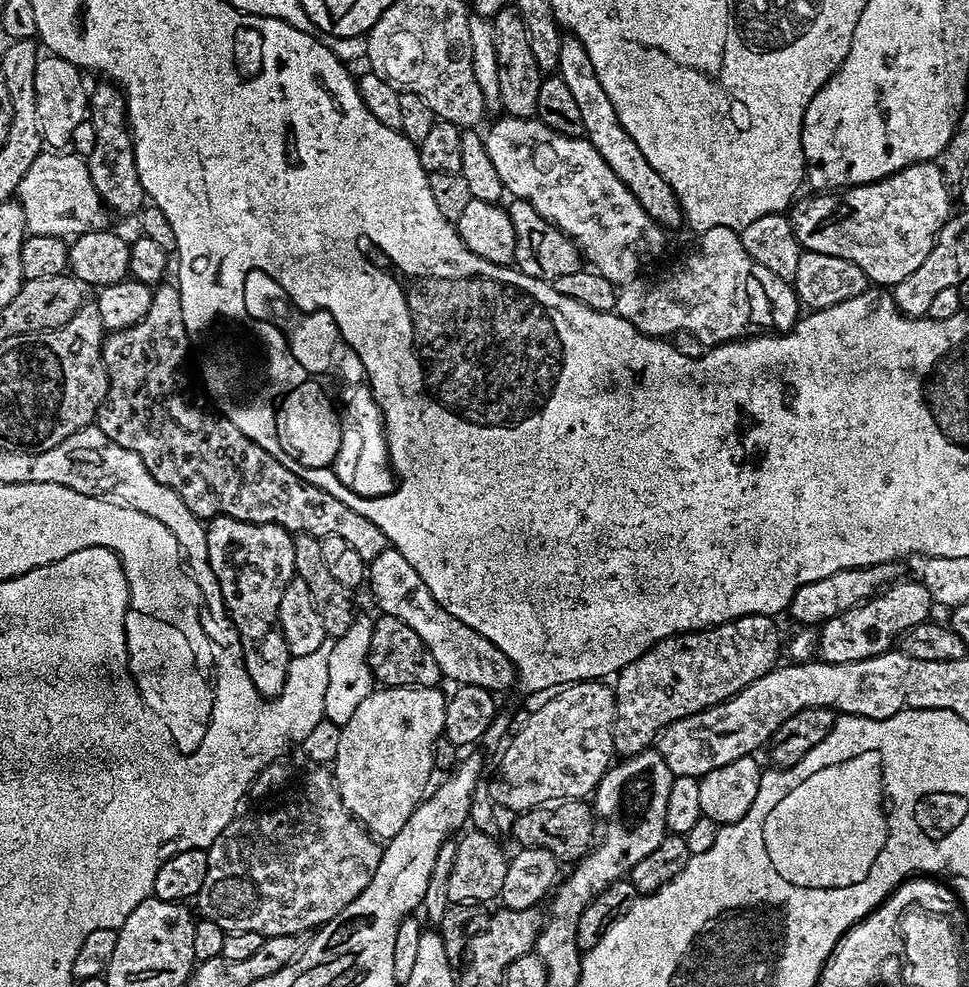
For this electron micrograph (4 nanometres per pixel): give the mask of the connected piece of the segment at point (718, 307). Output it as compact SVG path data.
M714 226L695 237L696 245L673 266L669 272L653 280L637 278L619 285L616 293L616 315L626 318L642 334L671 338L678 331L692 334L706 346L728 344L757 334L783 334L795 326L802 312L802 305L796 298L795 287L789 281L778 278L766 266L754 262L740 241L735 228Z

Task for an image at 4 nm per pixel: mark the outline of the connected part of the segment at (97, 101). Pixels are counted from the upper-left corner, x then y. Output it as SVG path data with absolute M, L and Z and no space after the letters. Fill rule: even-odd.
M111 82L100 83L104 84L93 87L90 92L90 121L94 126L95 143L94 152L86 158L88 173L105 208L128 216L131 212L139 213L145 207L146 197L142 182L138 178L132 131L128 128L126 96L117 85Z

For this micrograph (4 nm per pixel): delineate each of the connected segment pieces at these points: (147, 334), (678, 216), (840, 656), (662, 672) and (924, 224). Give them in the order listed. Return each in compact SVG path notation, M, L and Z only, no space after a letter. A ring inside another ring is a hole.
M161 282L155 285L152 288L152 301L150 302L150 310L146 310L146 318L142 318L142 322L138 322L126 330L110 332L104 337L104 366L108 375L108 399L102 401L100 408L96 411L95 427L100 428L102 434L106 434L106 438L118 442L118 446L122 446L126 450L134 450L134 454L138 454L138 458L142 458L146 470L150 470L150 474L154 474L154 478L158 482L162 482L162 486L170 486L170 490L178 493L182 498L182 502L186 502L186 506L190 506L192 513L205 522L211 520L214 516L229 516L235 520L245 520L251 524L277 524L285 528L287 532L293 534L305 532L311 536L321 538L325 536L341 536L342 538L346 538L346 542L350 542L350 546L354 546L354 550L358 550L358 554L362 554L362 558L366 562L378 558L378 554L382 554L382 550L389 547L389 542L386 534L382 534L382 530L378 530L378 526L374 526L374 522L370 522L366 518L362 518L362 514L350 510L350 506L346 506L346 502L338 502L338 498L334 498L334 494L322 490L319 483L312 481L311 484L308 481L311 479L286 470L286 466L282 466L282 462L278 462L278 458L274 458L266 450L262 450L262 446L258 446L253 440L246 438L246 434L238 431L228 421L227 416L221 414L219 411L213 410L211 412L208 409L209 397L202 391L198 380L198 385L196 385L196 380L192 377L191 370L188 369L188 343L190 343L190 337L186 330L186 324L182 322L180 289L172 282Z
M568 34L561 39L560 49L558 50L558 74L562 82L570 89L570 95L574 97L574 103L578 105L579 112L582 113L582 126L584 127L584 136L606 158L606 166L622 178L642 206L642 210L650 218L654 218L656 223L665 230L673 230L679 224L685 223L684 212L680 208L678 198L674 190L662 178L650 162L642 155L642 150L634 143L634 138L626 134L626 130L616 120L616 112L612 109L612 104L606 98L606 90L602 90L602 82L598 82L598 74L594 74L594 62L590 62L590 54L586 54L586 46L578 42L578 38Z
M901 578L883 594L877 594L871 600L865 600L819 625L815 655L826 664L845 664L874 658L889 651L907 628L929 619L933 615L932 608L932 595L923 582Z
M740 616L737 620L727 620L715 628L702 628L698 632L678 632L660 640L650 650L646 650L634 662L630 662L614 680L616 693L616 721L612 727L612 750L617 757L636 756L651 749L660 730L678 718L698 714L712 708L723 700L738 694L750 682L762 678L777 667L776 660L782 656L782 640L776 629L777 621L770 616Z
M939 163L911 164L878 182L812 194L809 200L797 199L791 205L787 218L792 223L803 251L846 258L846 262L854 262L858 270L868 275L873 285L891 286L910 278L910 274L914 274L914 270L922 266L922 258L926 258L926 254L932 249L940 227L948 221L953 211L952 204L948 201L948 192L950 190L942 178Z

